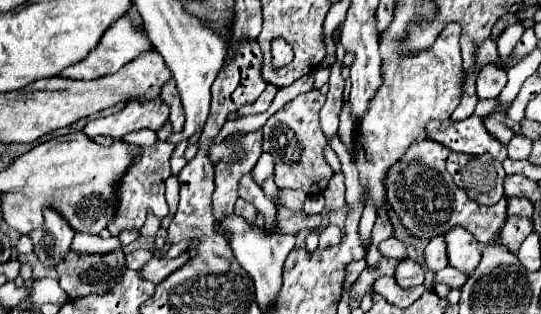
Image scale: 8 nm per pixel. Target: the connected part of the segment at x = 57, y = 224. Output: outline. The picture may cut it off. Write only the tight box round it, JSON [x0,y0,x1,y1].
[29,207,75,267]

